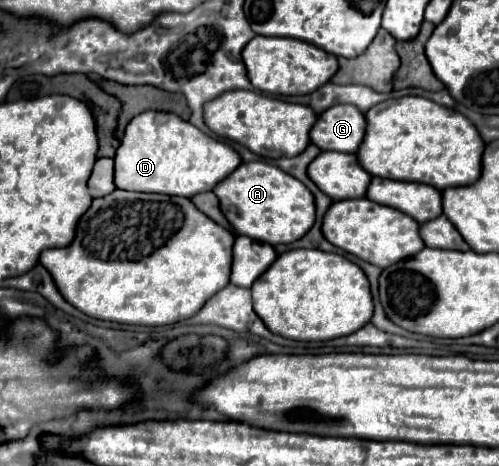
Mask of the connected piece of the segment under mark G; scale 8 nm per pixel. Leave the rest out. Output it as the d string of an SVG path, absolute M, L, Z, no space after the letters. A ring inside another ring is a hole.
M335 105L317 115L311 127L311 143L321 151L355 153L365 135L365 117L357 107Z

